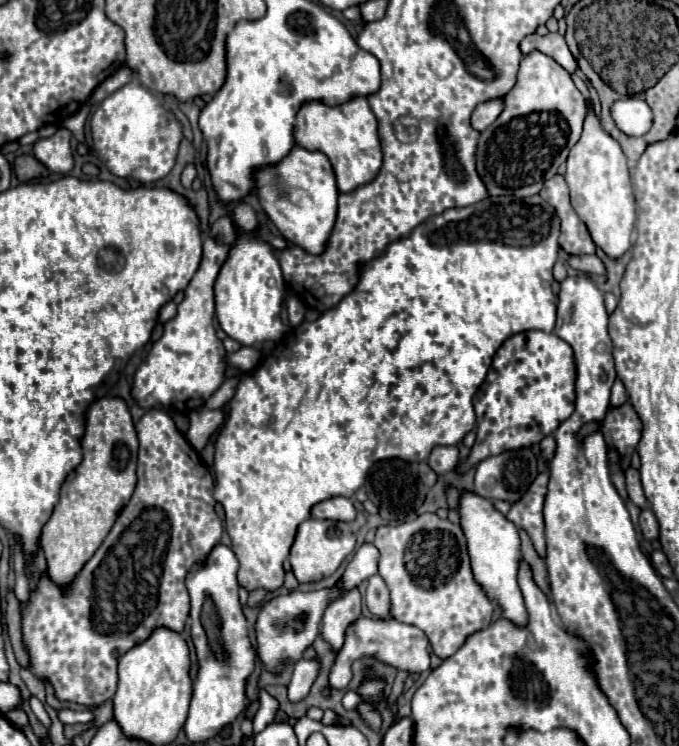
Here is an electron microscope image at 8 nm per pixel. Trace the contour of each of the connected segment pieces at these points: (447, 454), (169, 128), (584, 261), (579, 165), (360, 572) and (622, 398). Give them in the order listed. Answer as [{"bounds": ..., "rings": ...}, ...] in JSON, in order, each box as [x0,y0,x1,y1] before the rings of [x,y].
[{"bounds":[426,445,458,475],"rings":[[[444,445],[434,447],[432,453],[430,453],[430,457],[428,457],[426,461],[428,461],[428,465],[430,465],[438,475],[448,473],[448,471],[452,471],[452,469],[456,467],[456,463],[458,463],[458,449],[456,449],[456,447],[444,447]]]},{"bounds":[90,81,184,183],"rings":[[[138,81],[108,95],[90,117],[90,131],[98,159],[118,177],[132,177],[138,183],[152,183],[170,173],[178,145],[184,139],[182,123],[168,111],[162,101]]]},{"bounds":[568,255,606,275],"rings":[[[572,255],[572,257],[568,257],[568,265],[576,271],[582,271],[582,273],[606,275],[606,269],[596,255]]]},{"bounds":[564,111,636,259],"rings":[[[594,111],[586,113],[582,137],[570,149],[568,171],[564,177],[570,187],[572,207],[586,223],[596,247],[600,247],[608,257],[620,259],[632,247],[636,205],[626,167],[626,155],[622,153],[620,145],[606,131],[602,131]]]},{"bounds":[342,543,378,589],"rings":[[[364,543],[352,557],[350,565],[346,567],[342,575],[342,587],[352,589],[358,587],[364,579],[370,579],[378,573],[378,549],[374,549],[374,543]]]},{"bounds":[610,379,628,407],"rings":[[[616,379],[611,388],[610,405],[613,407],[618,407],[618,405],[625,403],[626,400],[628,400],[626,389],[623,383],[619,379]]]}]

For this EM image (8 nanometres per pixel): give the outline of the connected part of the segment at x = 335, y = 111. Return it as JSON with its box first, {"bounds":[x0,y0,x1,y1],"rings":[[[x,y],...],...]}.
{"bounds":[296,97,382,193],"rings":[[[356,97],[336,107],[328,107],[320,101],[304,103],[296,117],[296,143],[304,149],[320,151],[330,159],[340,193],[352,193],[360,185],[374,181],[374,177],[382,167],[378,121],[366,97]]]}

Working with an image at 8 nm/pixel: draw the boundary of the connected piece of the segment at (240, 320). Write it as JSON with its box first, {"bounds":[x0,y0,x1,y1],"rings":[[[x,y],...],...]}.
{"bounds":[214,227,288,345],"rings":[[[258,227],[252,231],[236,229],[236,233],[236,243],[230,245],[228,259],[224,261],[214,283],[218,323],[228,337],[240,341],[242,345],[254,345],[268,339],[278,341],[288,333],[288,327],[280,321],[284,279],[276,251],[268,241],[258,237]]]}

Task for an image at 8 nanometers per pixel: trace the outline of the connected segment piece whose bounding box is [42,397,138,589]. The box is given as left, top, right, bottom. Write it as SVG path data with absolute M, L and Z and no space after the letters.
M104 397L90 405L86 413L82 451L82 463L66 477L54 513L42 529L42 549L48 561L48 575L60 589L66 589L70 581L74 581L82 571L82 565L86 565L98 545L102 545L106 533L110 533L118 513L130 501L136 487L138 437L122 399Z

